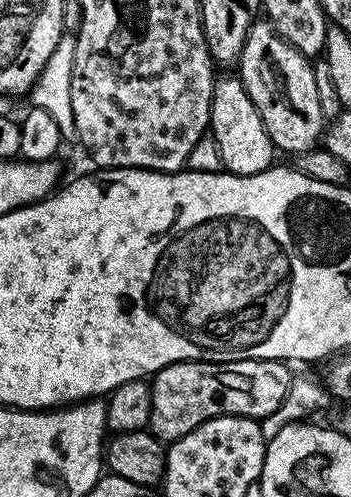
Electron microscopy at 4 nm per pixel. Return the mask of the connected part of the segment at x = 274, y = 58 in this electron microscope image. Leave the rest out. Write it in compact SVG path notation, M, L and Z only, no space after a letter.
M258 19L248 31L248 39L244 39L241 65L242 86L248 91L248 99L252 99L256 111L260 111L260 119L272 139L275 150L282 152L283 149L287 155L293 155L315 148L324 133L324 118L320 111L320 94L316 92L316 75L311 58L300 55L300 51L289 45L269 21Z

